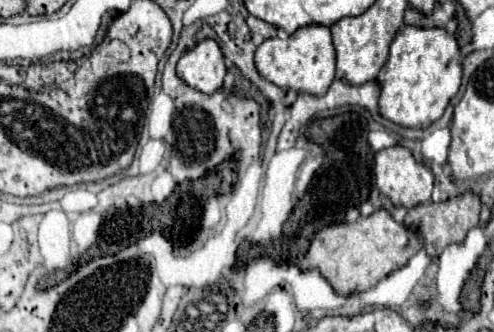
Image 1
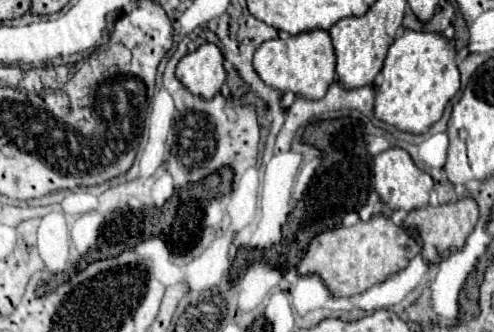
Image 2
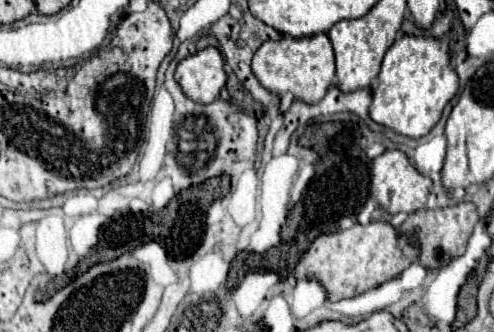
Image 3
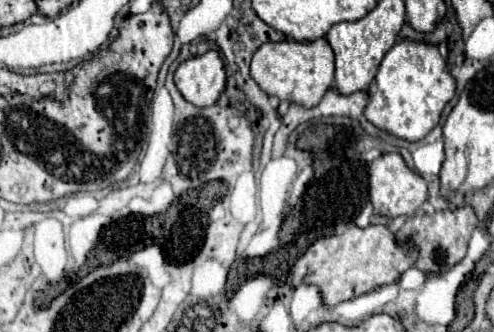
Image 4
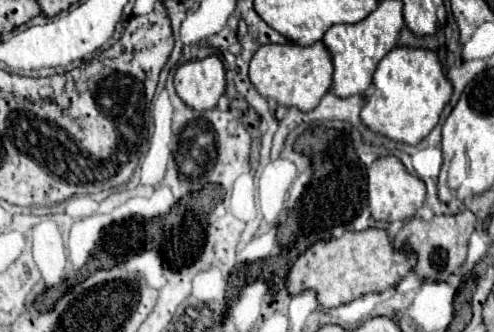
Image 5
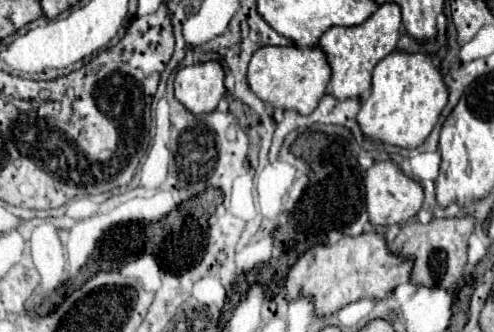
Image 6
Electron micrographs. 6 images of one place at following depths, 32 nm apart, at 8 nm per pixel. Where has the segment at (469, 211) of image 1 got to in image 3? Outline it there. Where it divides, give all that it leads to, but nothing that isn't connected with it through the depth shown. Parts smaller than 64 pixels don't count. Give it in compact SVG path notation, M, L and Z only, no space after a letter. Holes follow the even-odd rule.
M470 202L456 204L452 208L438 208L438 210L418 210L406 218L406 222L400 228L400 234L404 236L414 236L416 242L420 244L420 256L418 262L428 268L436 270L444 264L448 264L452 258L458 258L466 250L466 242L478 222L478 212L476 206Z

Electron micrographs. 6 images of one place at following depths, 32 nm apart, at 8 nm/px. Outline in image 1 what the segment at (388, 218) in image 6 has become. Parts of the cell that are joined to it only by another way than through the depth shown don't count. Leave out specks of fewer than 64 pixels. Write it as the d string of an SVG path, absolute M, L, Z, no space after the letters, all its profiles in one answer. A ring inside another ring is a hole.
M392 146L386 150L380 150L374 156L374 174L376 174L376 188L394 204L404 208L414 208L418 204L430 202L430 192L434 184L434 174L424 168L424 164L418 164L412 152L404 146Z

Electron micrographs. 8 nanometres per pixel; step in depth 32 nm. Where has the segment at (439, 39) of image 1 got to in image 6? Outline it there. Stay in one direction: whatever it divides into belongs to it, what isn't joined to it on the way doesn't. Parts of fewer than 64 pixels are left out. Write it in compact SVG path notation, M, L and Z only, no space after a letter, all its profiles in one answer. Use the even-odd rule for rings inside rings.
M392 52L374 68L372 90L356 122L366 140L400 148L418 148L432 132L446 102L448 90L444 78L430 56Z

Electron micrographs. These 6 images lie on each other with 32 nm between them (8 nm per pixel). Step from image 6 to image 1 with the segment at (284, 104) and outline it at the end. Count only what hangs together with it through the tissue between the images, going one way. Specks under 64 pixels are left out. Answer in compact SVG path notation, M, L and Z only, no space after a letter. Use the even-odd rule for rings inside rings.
M324 26L300 28L288 38L272 38L262 42L256 50L254 62L260 76L268 82L310 96L324 96L332 80L336 78L336 52L332 48L332 34L330 28Z

